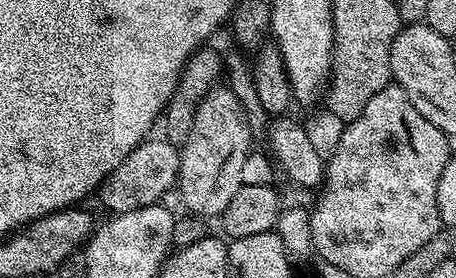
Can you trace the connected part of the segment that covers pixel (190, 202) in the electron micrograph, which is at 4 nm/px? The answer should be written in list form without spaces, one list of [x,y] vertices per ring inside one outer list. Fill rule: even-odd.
[[[227,86],[211,87],[193,117],[188,140],[180,148],[177,193],[189,213],[198,217],[218,218],[242,185],[241,169],[254,139],[245,114]]]

